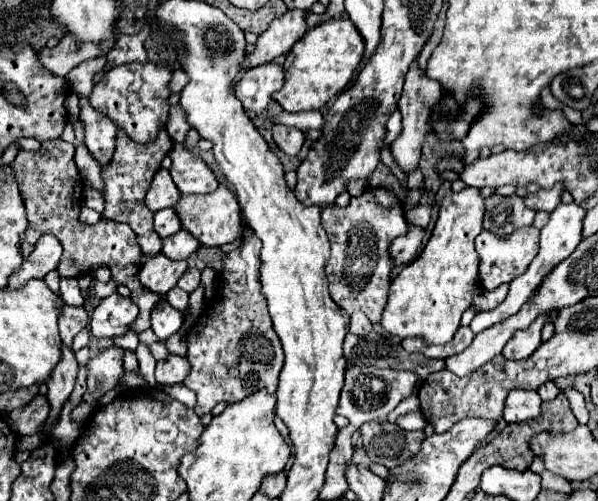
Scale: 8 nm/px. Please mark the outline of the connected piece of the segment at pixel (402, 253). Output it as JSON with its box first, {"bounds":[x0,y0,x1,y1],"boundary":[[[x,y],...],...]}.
{"bounds":[389,225,423,265],"boundary":[[[409,225],[409,231],[397,239],[393,239],[393,243],[389,247],[389,255],[393,255],[393,263],[395,265],[409,263],[417,255],[421,241],[423,241],[423,229]]]}

